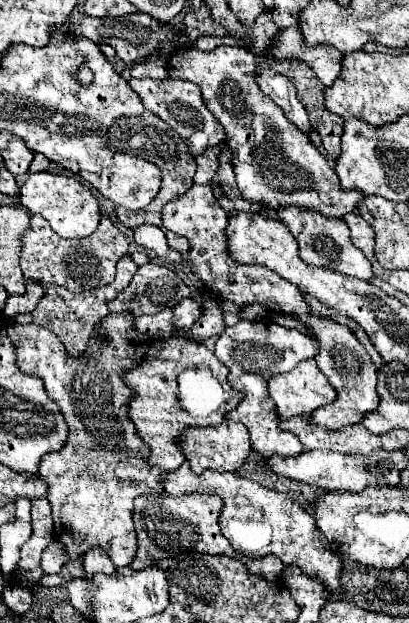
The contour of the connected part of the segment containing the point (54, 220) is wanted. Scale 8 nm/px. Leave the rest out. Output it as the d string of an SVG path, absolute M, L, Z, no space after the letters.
M34 173L26 179L26 183L20 187L20 205L22 209L30 213L40 213L50 227L66 239L80 239L94 233L100 221L100 205L98 199L92 195L90 187L80 183L76 177L60 175L60 173Z

